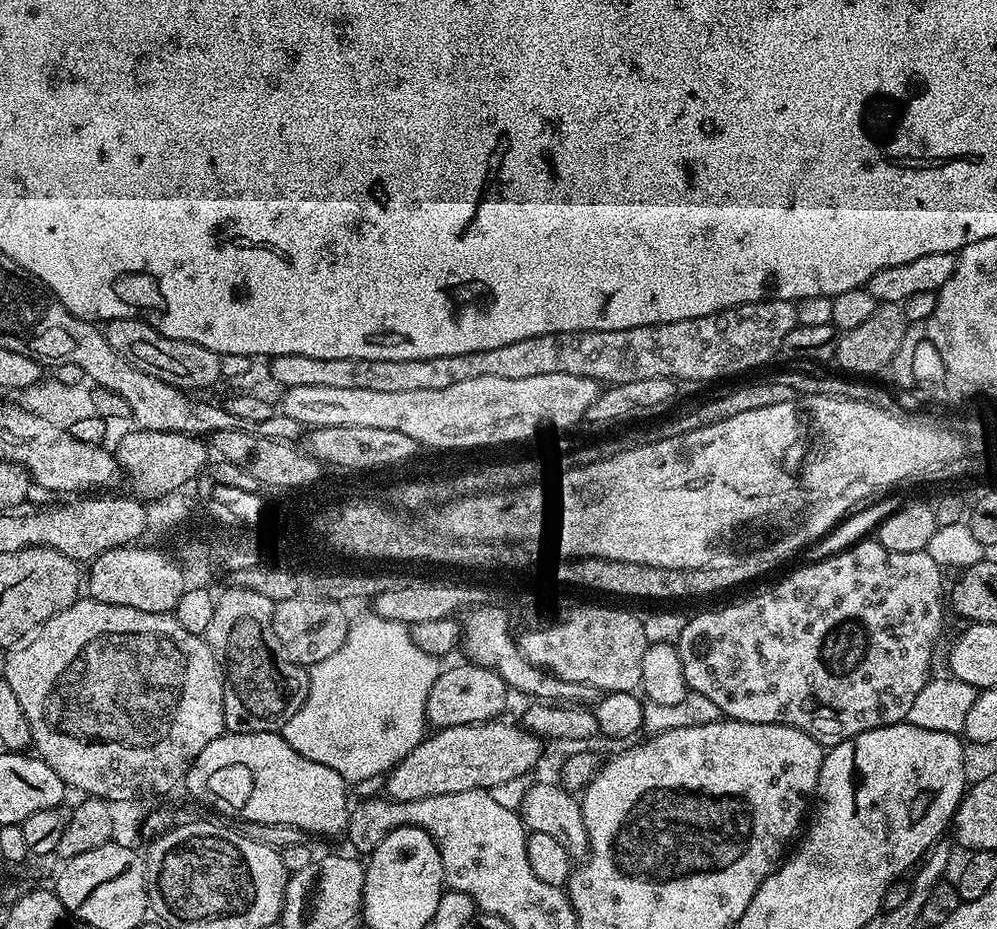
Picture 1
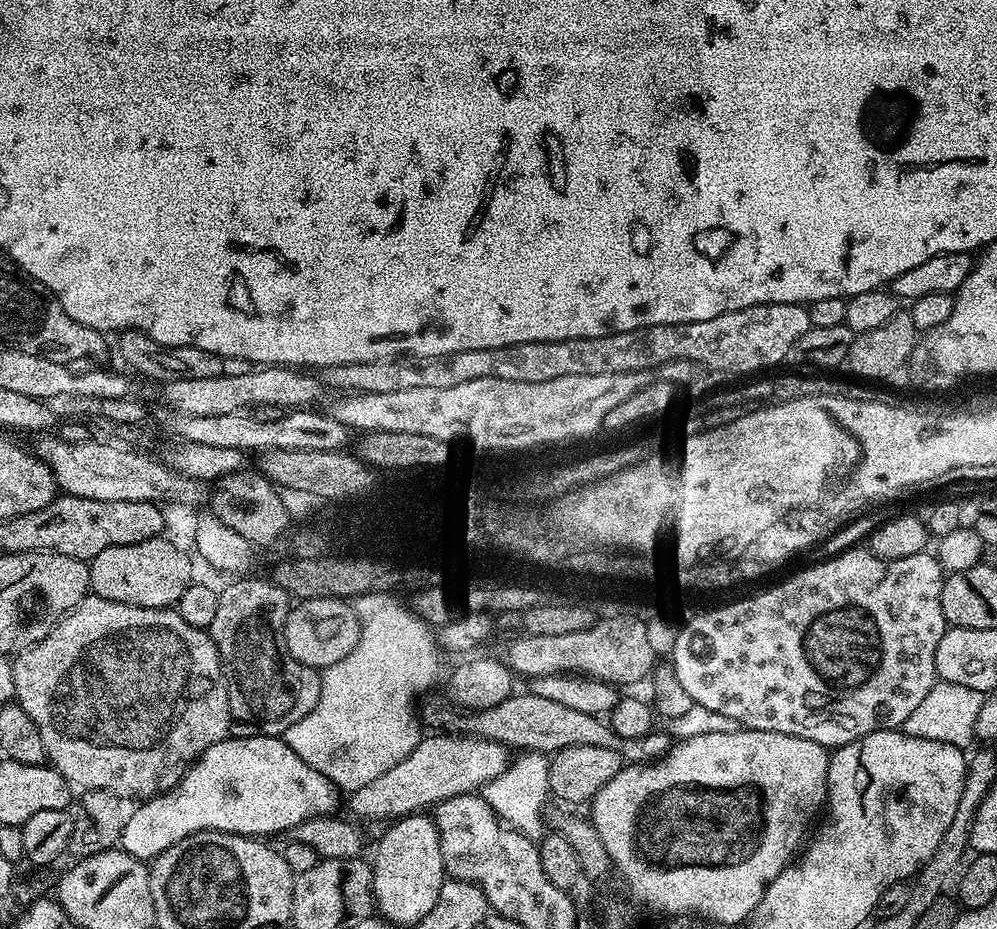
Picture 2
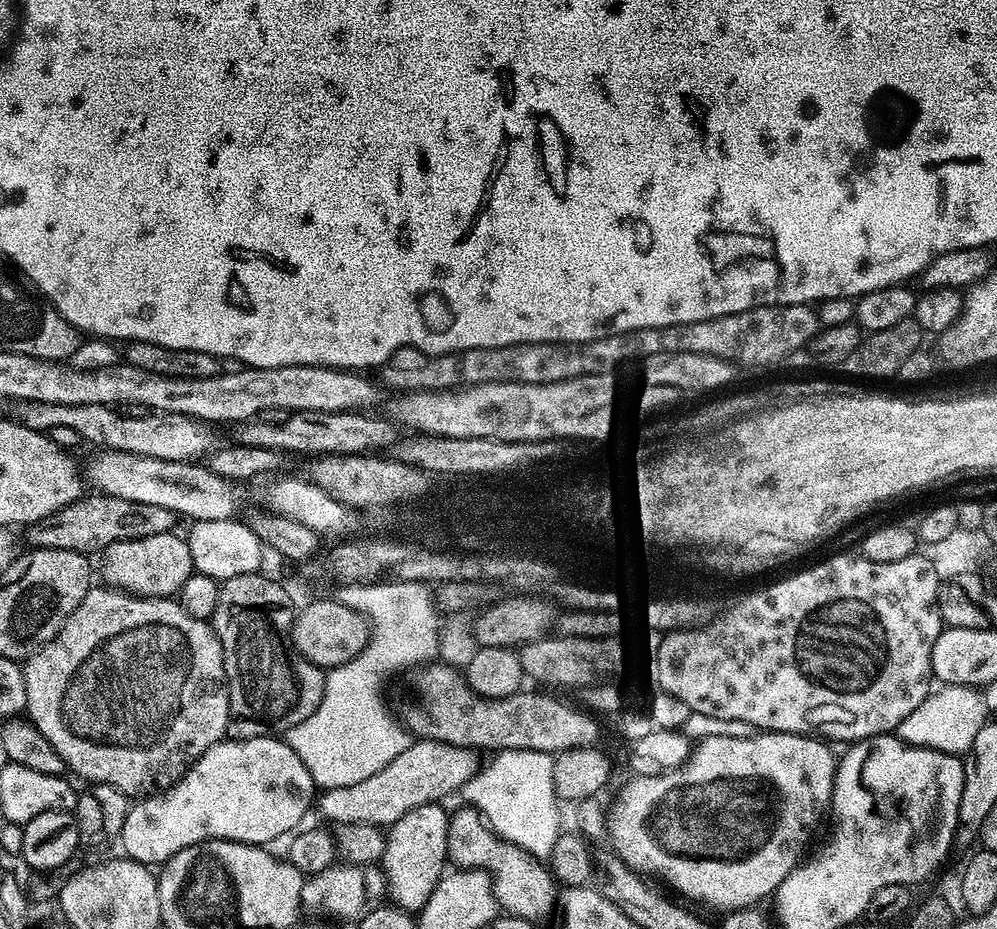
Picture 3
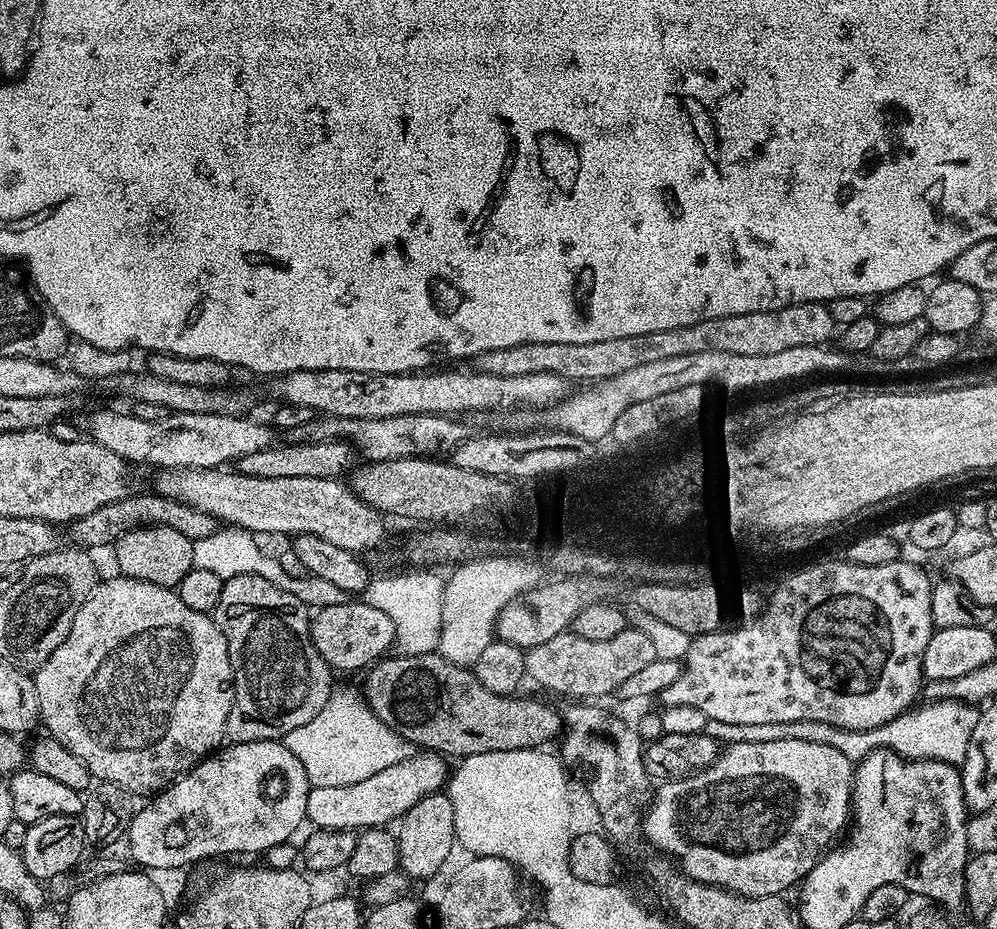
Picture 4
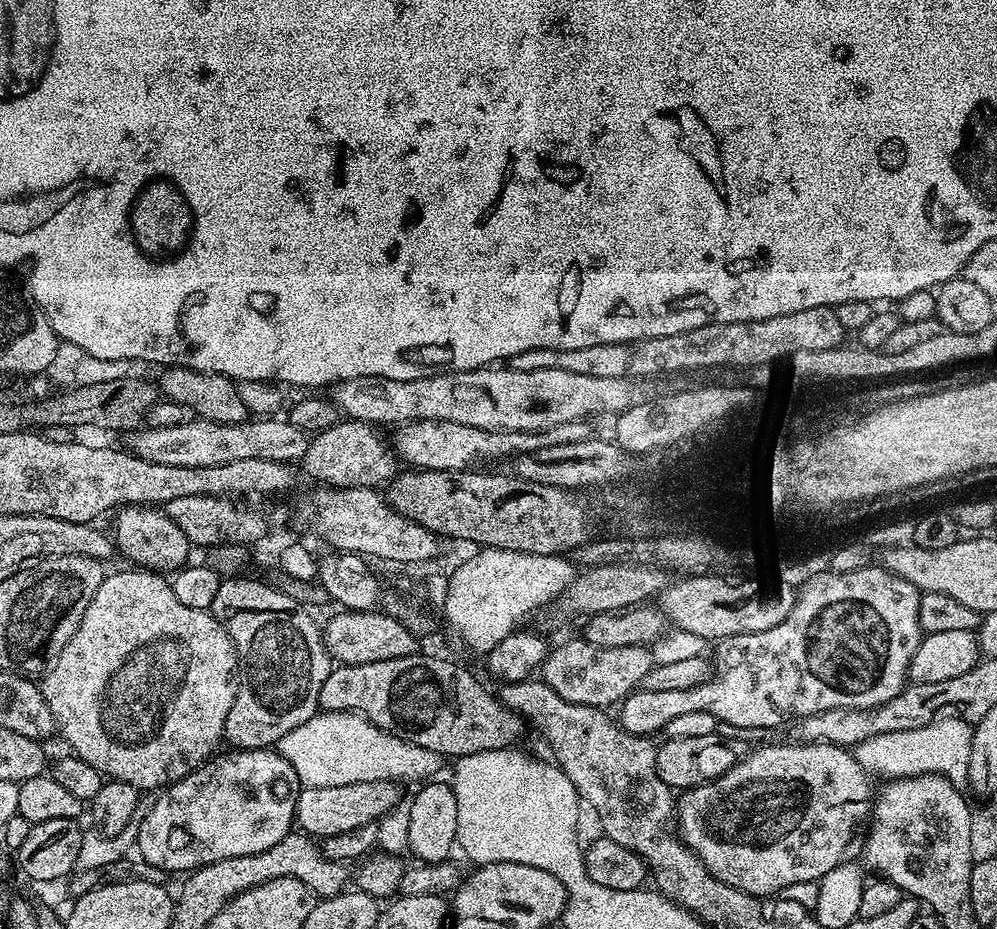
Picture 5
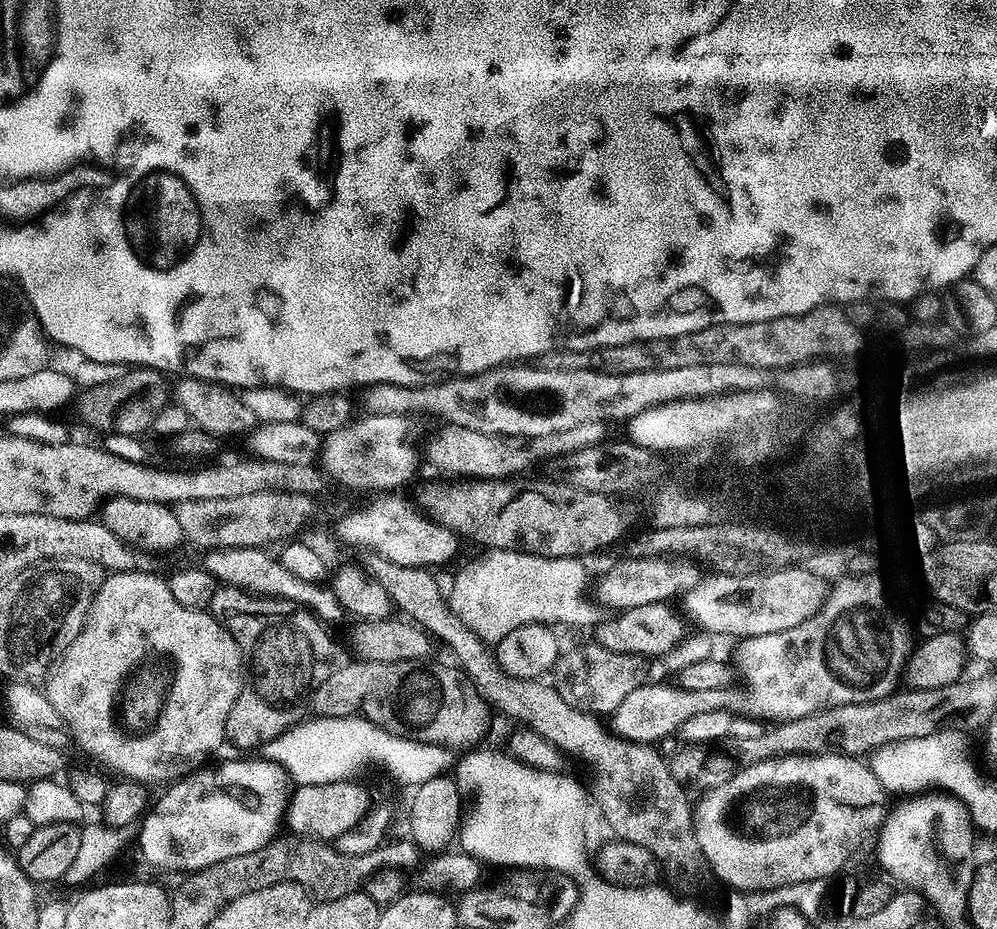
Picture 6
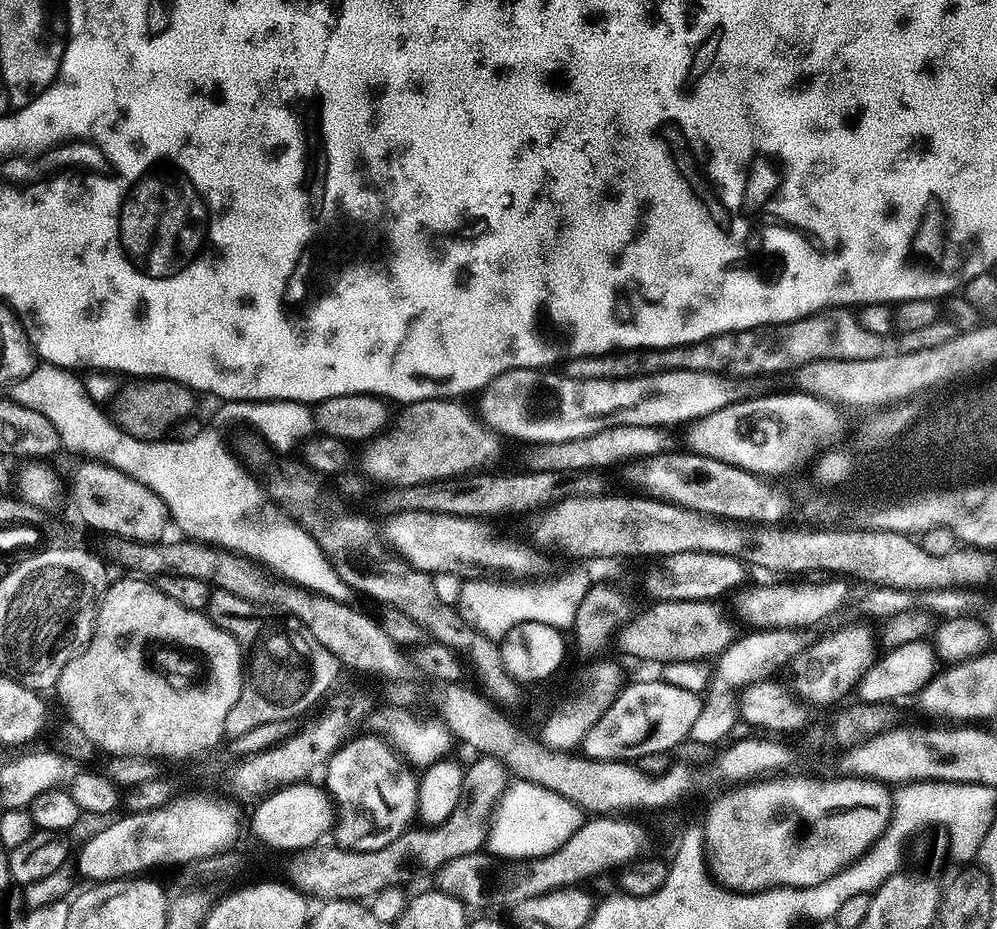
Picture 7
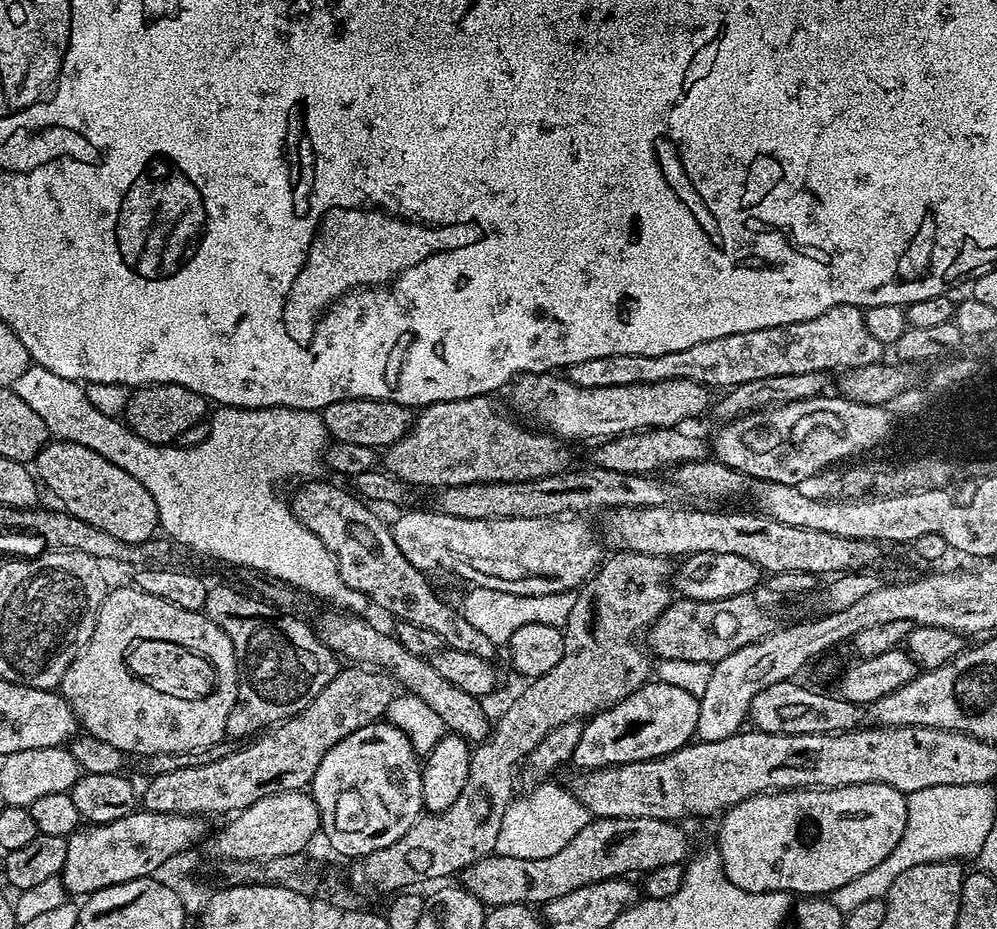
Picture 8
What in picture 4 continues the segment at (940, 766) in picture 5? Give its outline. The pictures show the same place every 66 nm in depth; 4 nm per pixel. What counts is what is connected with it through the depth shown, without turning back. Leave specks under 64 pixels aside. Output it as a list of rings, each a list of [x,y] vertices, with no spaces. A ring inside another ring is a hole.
[[[934,700],[924,707],[915,707],[888,724],[865,732],[848,732],[831,724],[829,728],[824,728],[824,740],[828,740],[826,746],[834,746],[834,750],[846,754],[846,758],[853,762],[863,760],[874,750],[888,748],[905,760],[937,760],[957,766],[963,764],[966,746],[970,746],[970,734],[974,734],[974,726],[978,726],[980,712],[961,700]]]

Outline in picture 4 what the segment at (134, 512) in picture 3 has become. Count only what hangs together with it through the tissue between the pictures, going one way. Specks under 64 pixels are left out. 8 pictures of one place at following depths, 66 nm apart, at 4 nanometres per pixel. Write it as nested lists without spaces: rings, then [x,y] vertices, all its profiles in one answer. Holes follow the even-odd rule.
[[[132,494],[127,499],[110,502],[109,505],[102,506],[101,509],[94,510],[92,514],[86,514],[73,520],[70,524],[72,529],[73,545],[84,550],[100,548],[103,544],[115,545],[117,538],[127,532],[133,532],[139,528],[169,528],[178,530],[178,534],[186,534],[186,538],[195,541],[198,539],[208,539],[214,535],[218,529],[218,522],[210,514],[202,510],[194,510],[194,506],[186,506],[182,502],[174,502],[173,499],[165,496],[149,494],[149,496],[138,496]]]

